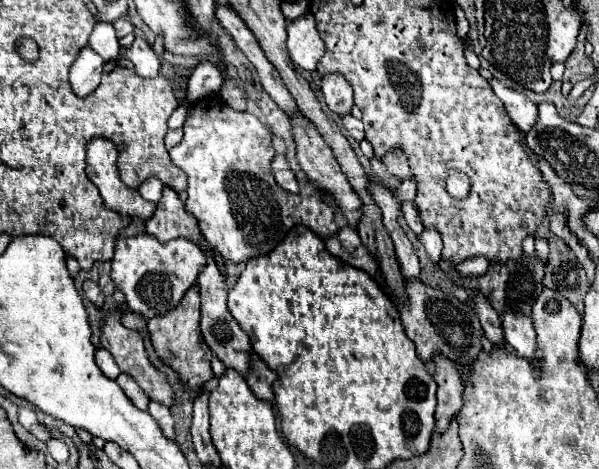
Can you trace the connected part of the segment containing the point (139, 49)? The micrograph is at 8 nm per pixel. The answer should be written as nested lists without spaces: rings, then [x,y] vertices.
[[[136,38],[134,44],[124,50],[124,58],[132,60],[136,66],[136,74],[140,78],[156,78],[160,70],[160,58],[154,54],[154,50],[146,44],[146,40]]]

